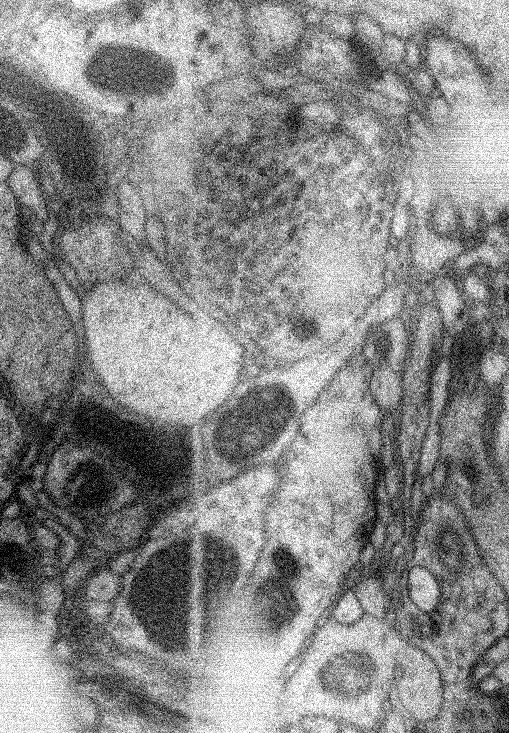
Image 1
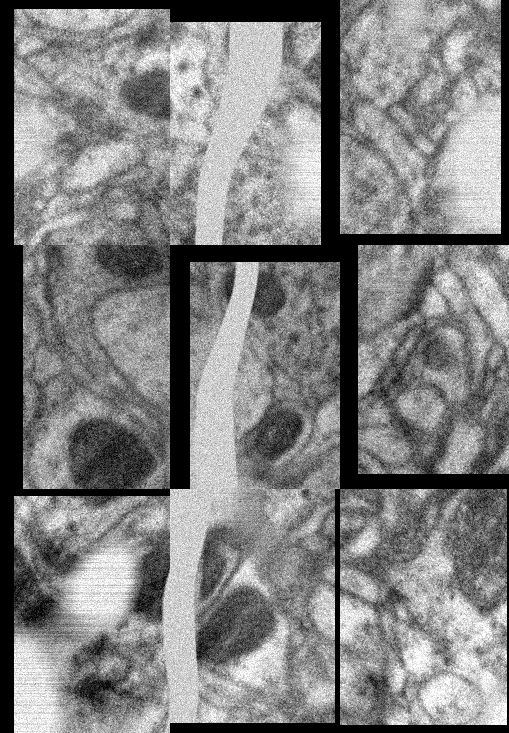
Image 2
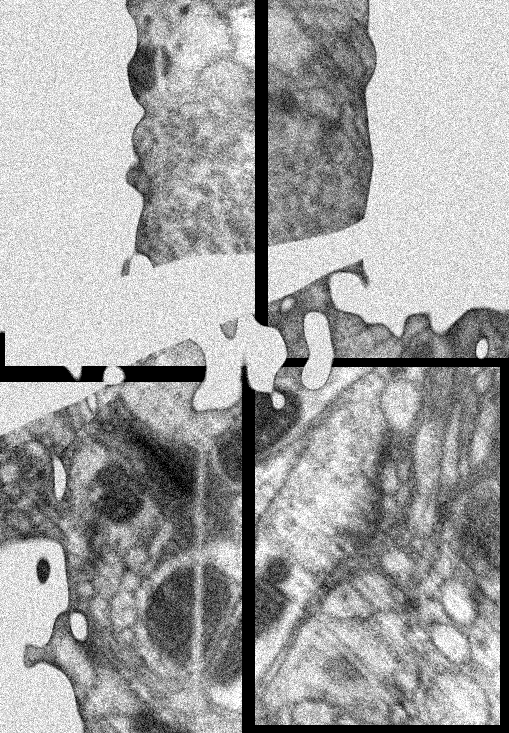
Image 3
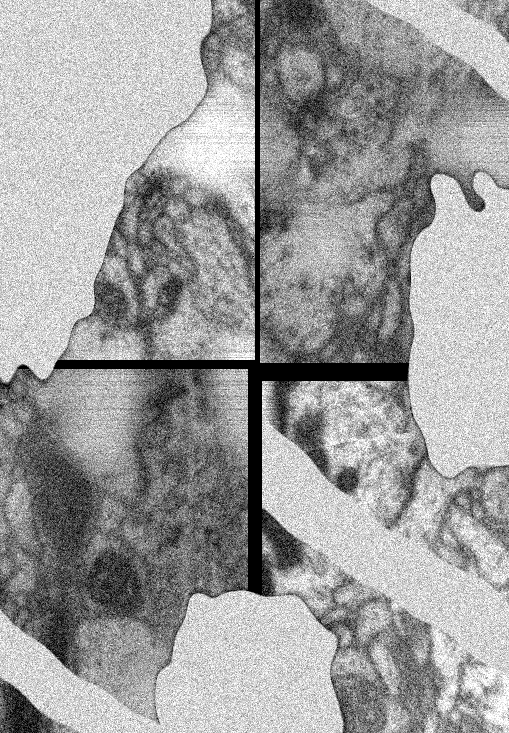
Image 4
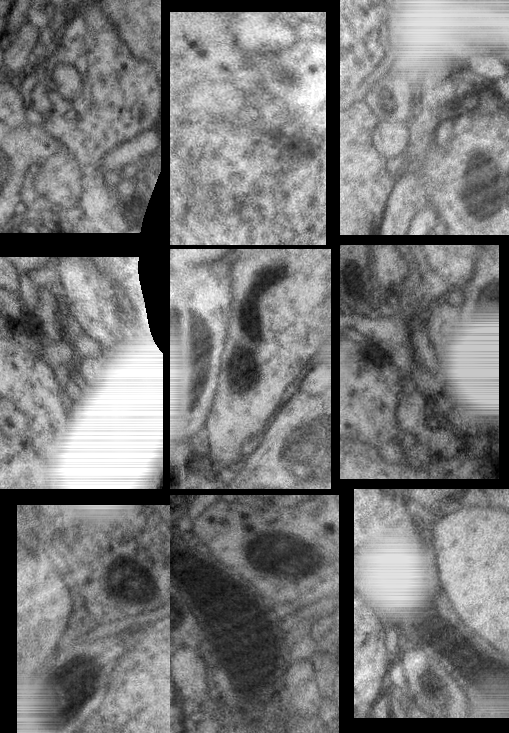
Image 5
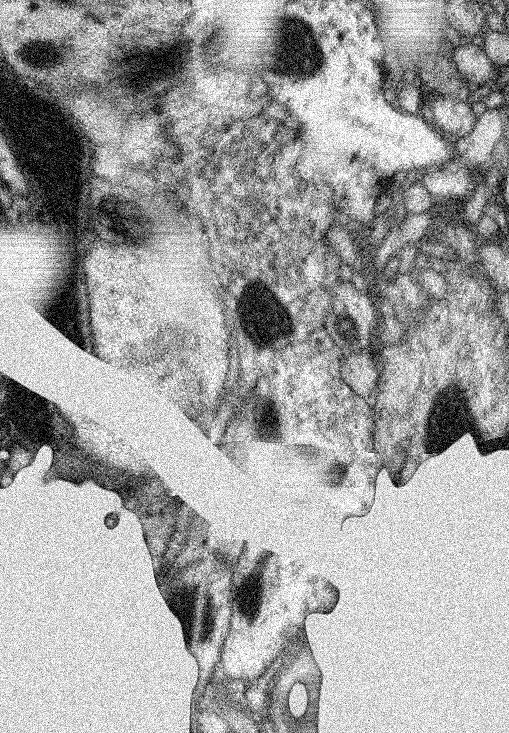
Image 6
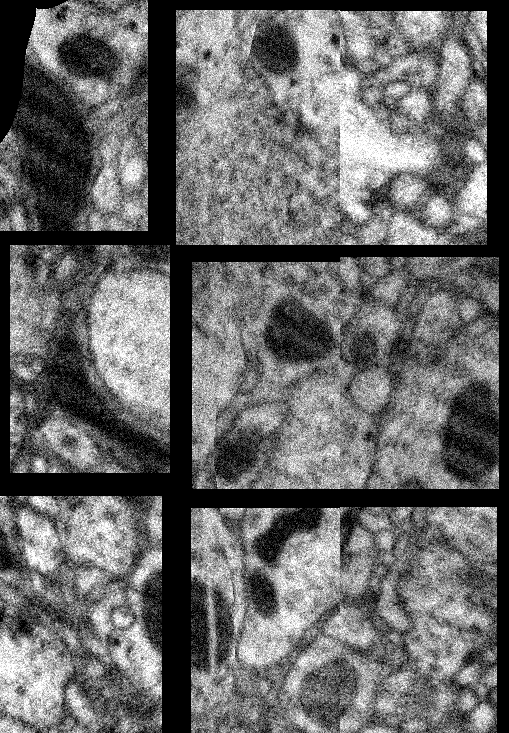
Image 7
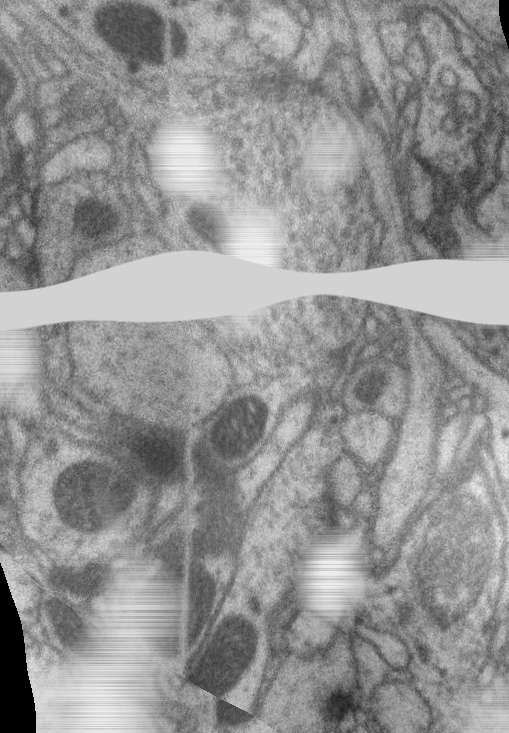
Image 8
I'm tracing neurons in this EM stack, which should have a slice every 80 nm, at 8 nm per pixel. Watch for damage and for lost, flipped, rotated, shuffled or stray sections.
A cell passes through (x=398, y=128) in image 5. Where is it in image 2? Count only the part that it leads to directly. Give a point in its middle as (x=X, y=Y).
(x=423, y=407)

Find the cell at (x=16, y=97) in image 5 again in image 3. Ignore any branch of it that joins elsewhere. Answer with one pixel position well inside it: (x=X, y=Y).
(x=374, y=586)

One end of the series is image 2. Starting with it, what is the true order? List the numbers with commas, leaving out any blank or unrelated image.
2, 8, 3, 1, 5, 7, 6, 4

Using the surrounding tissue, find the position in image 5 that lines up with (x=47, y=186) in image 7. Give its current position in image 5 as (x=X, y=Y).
(x=234, y=667)

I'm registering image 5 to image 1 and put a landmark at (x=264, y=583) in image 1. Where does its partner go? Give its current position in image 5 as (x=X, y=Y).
(x=236, y=356)

